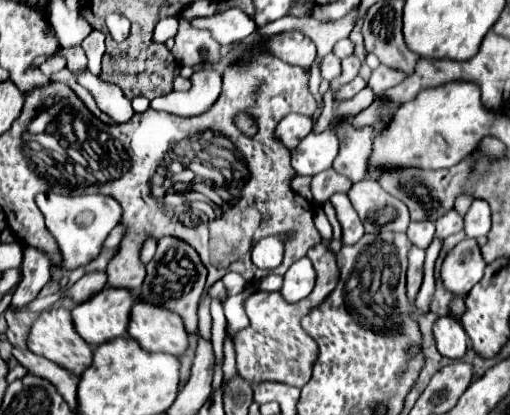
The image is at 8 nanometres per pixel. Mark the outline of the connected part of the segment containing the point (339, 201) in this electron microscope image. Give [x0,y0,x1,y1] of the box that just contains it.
[331,194,365,244]

